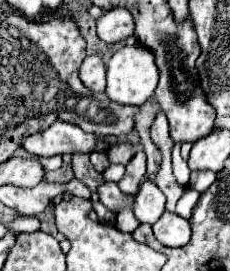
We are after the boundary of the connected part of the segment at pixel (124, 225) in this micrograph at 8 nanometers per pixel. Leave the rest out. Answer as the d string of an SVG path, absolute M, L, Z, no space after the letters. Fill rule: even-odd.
M131 209L122 210L116 215L116 227L122 232L132 233L138 226L139 221Z

